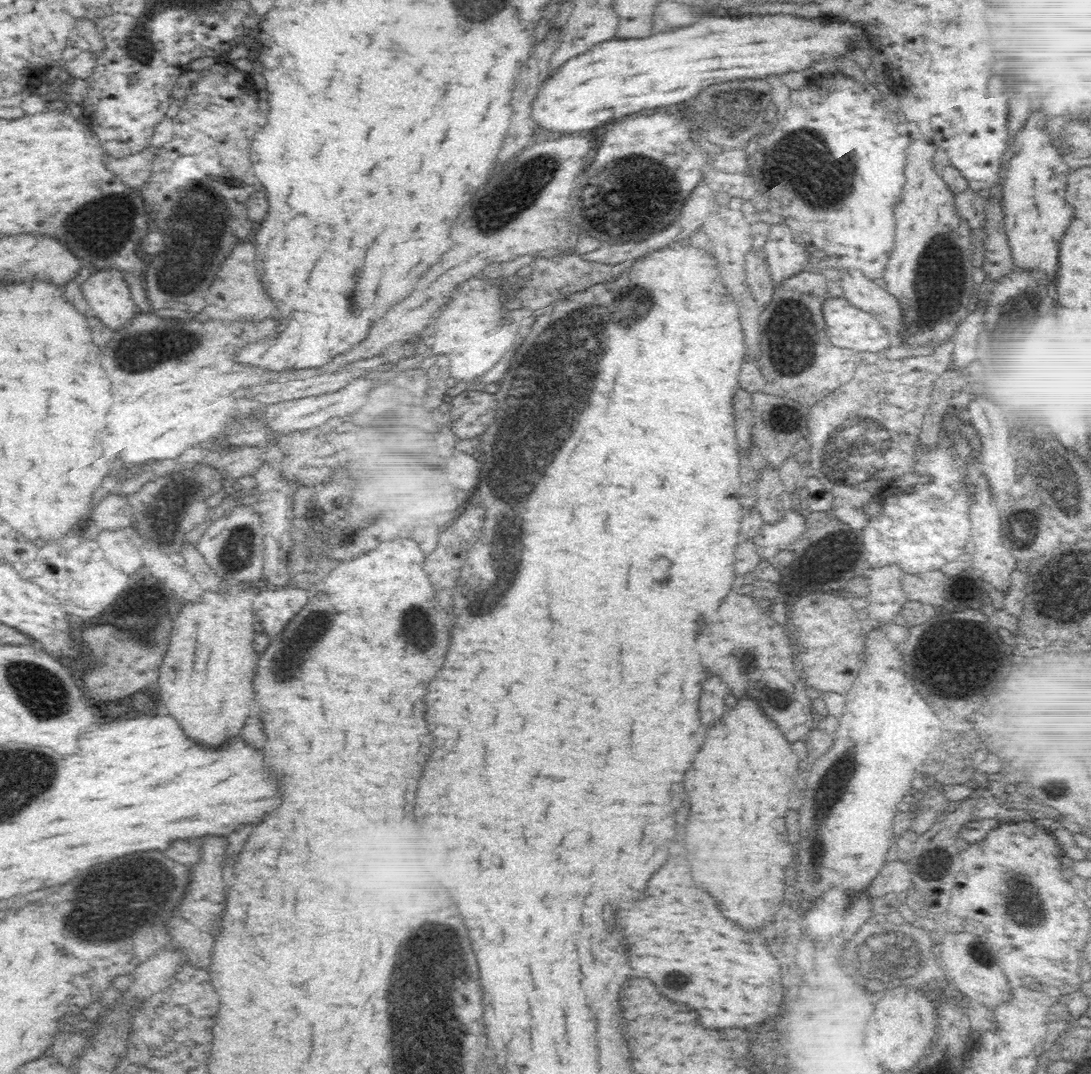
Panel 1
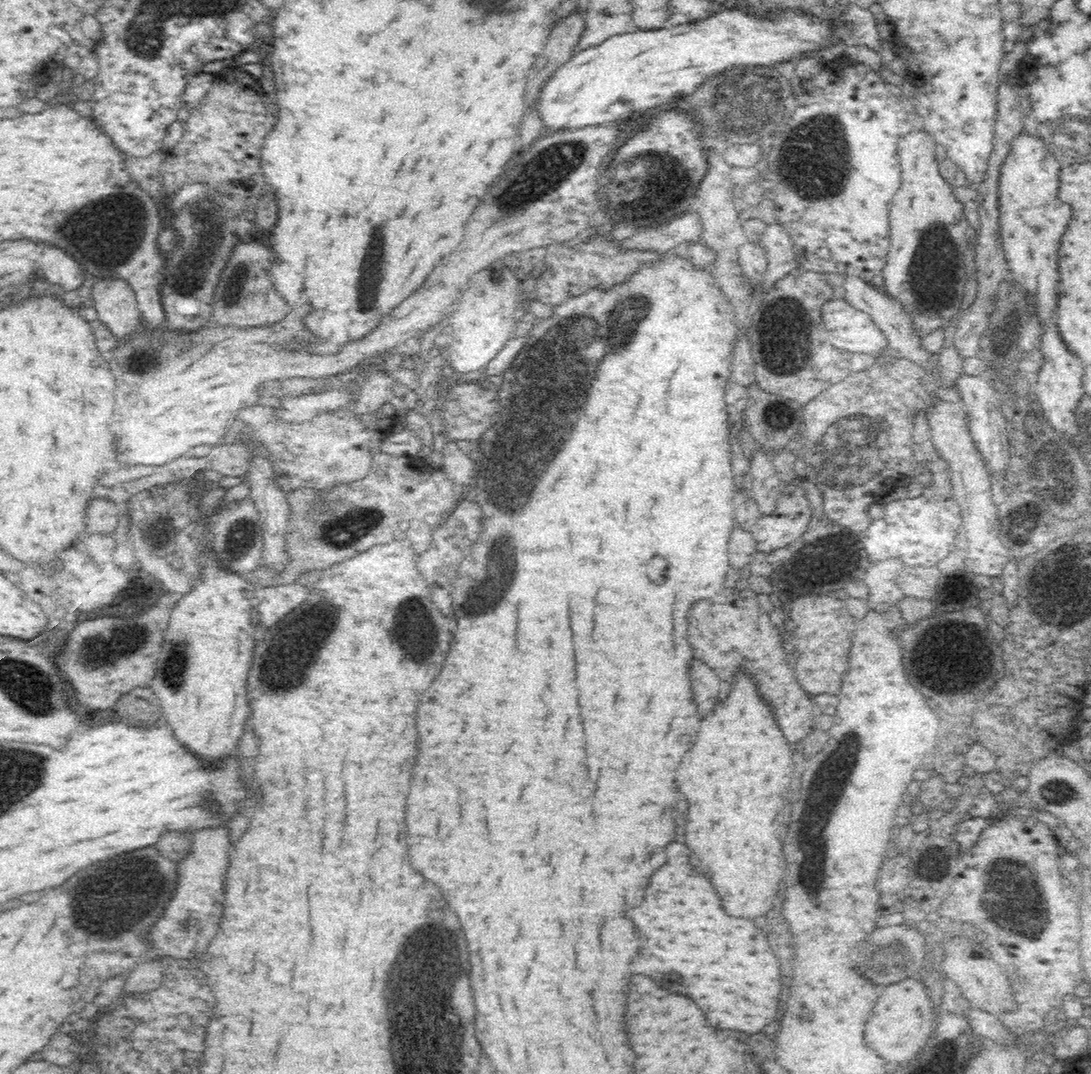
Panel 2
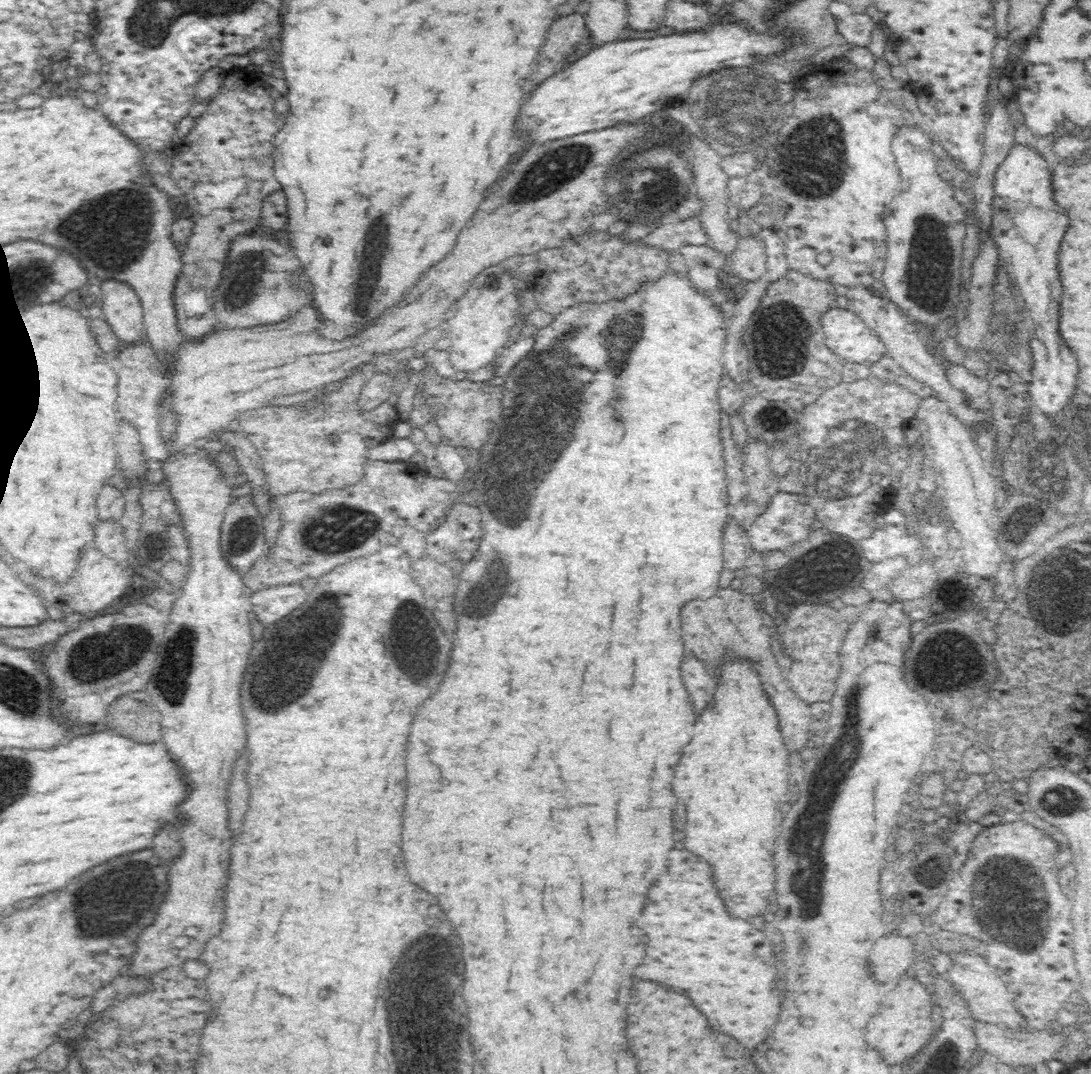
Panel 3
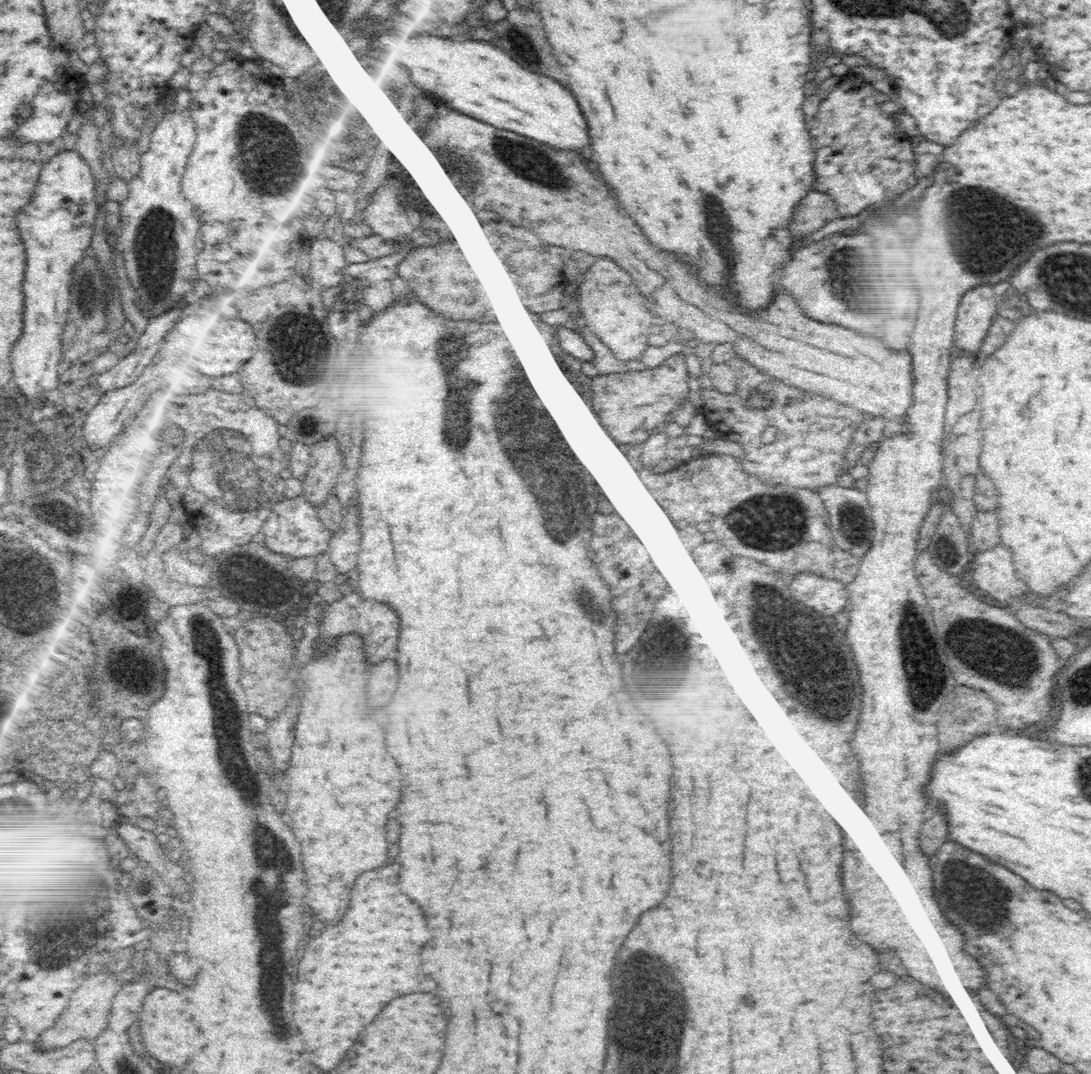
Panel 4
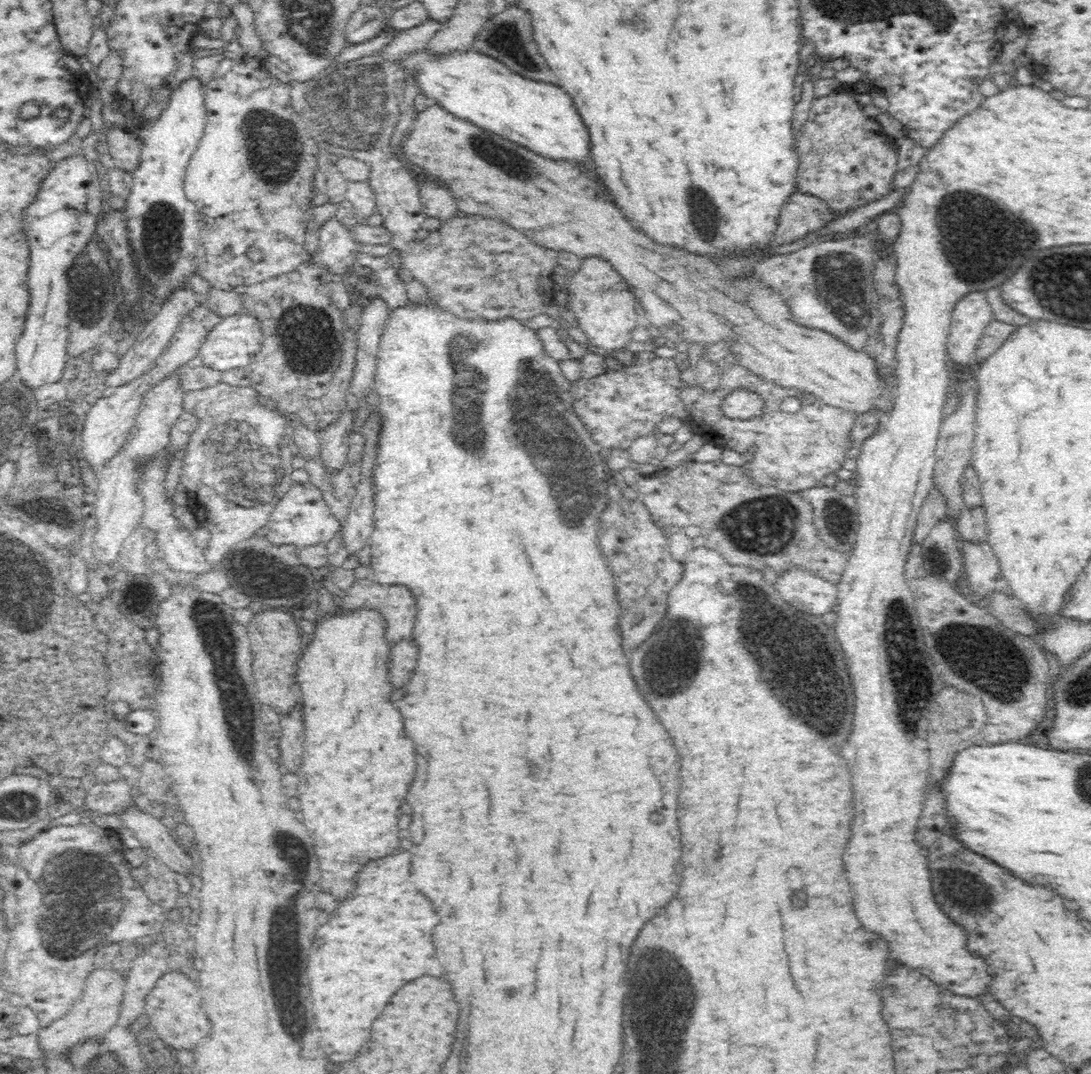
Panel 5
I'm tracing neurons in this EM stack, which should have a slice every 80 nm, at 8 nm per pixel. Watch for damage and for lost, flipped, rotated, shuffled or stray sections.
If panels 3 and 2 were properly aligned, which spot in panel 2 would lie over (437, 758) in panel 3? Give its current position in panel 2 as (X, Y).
(442, 753)

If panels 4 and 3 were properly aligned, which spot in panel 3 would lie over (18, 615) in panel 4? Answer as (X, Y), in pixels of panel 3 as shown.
(1069, 616)

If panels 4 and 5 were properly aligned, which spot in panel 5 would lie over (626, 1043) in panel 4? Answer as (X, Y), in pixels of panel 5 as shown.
(641, 1030)

